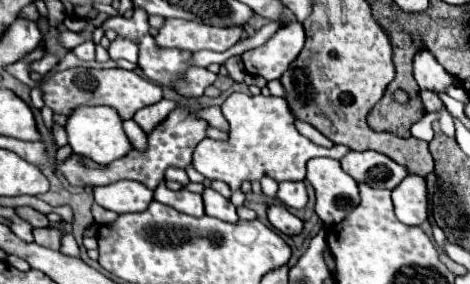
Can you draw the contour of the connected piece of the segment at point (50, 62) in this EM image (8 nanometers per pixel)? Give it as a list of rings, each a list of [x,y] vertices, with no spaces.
[[[45,54],[39,62],[33,64],[33,72],[47,74],[47,72],[51,72],[57,64],[59,64],[59,58],[57,58],[57,56],[53,56],[53,54]]]

